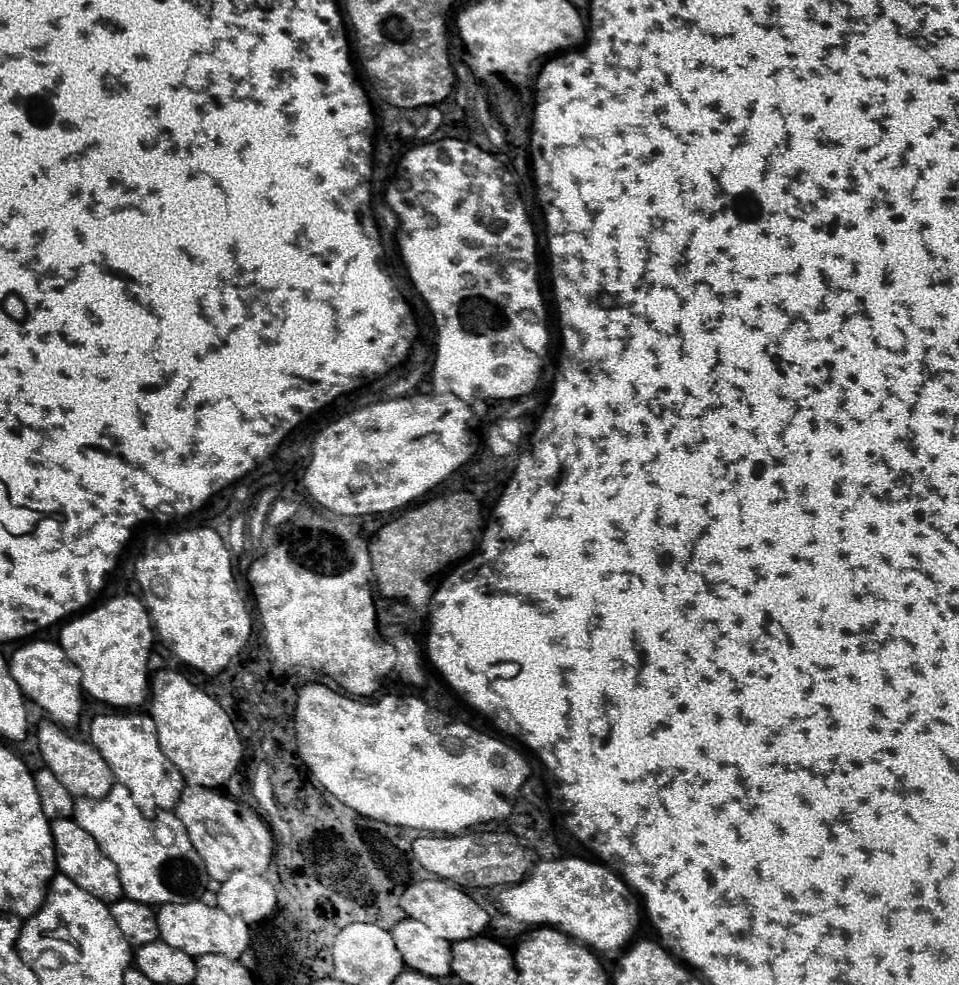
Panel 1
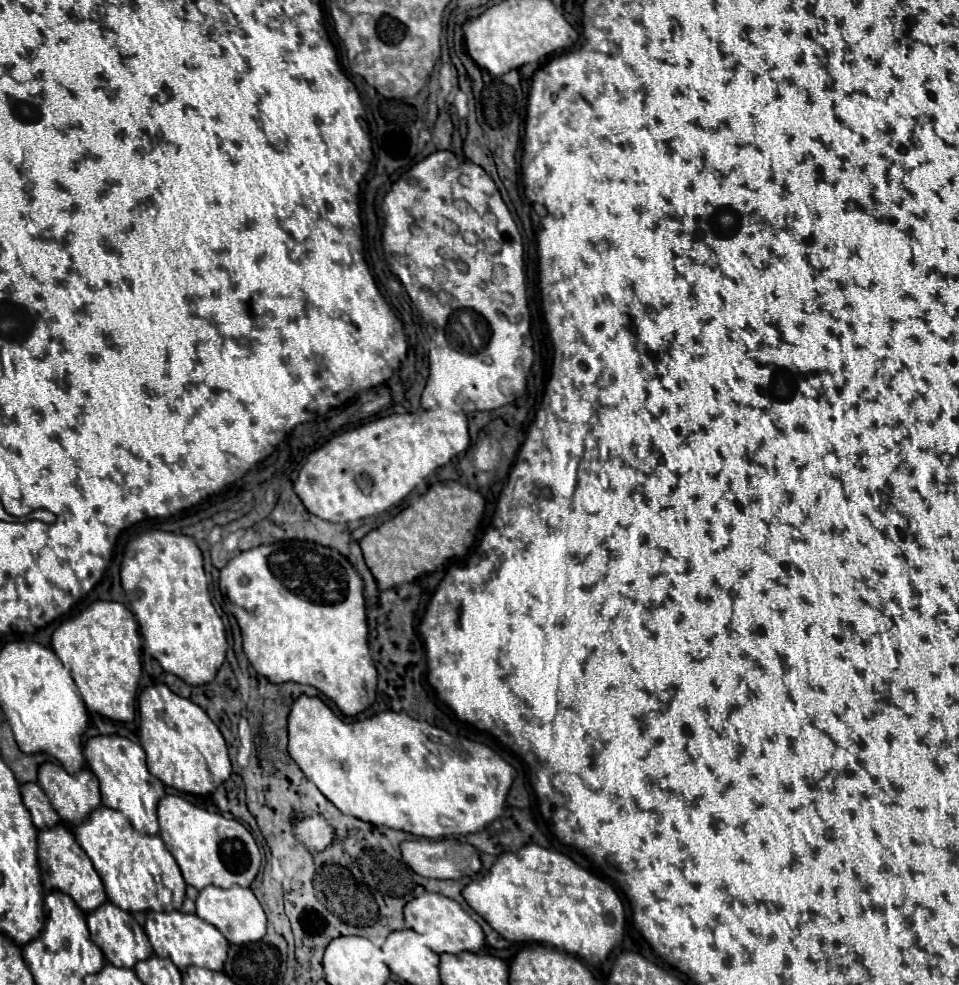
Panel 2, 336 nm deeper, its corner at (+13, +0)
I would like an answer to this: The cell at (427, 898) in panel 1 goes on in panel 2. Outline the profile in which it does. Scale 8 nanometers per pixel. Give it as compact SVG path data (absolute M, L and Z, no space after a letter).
M424 892L422 896L418 896L418 900L412 900L410 904L406 904L404 908L404 918L406 918L406 926L414 932L420 934L422 942L428 948L434 948L436 954L460 954L460 952L480 952L484 946L484 932L480 928L480 924L476 920L472 920L458 902L442 896L442 894L434 894L434 892Z

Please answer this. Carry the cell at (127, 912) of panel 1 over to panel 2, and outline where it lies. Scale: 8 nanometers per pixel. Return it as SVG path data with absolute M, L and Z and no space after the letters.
M110 902L102 904L94 912L88 912L86 914L86 924L88 924L88 930L90 930L92 942L102 950L104 958L114 966L134 968L138 962L148 960L154 954L154 950L148 942L148 936L144 934L144 928L132 918L132 914L122 912L118 906L110 904Z

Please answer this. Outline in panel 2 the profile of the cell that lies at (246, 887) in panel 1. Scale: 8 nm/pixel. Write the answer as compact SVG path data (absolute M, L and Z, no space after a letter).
M208 886L208 888L200 890L200 894L196 898L196 914L204 922L218 928L224 934L224 938L236 946L260 942L266 934L266 914L250 888L234 886L234 888L224 890L224 888Z

